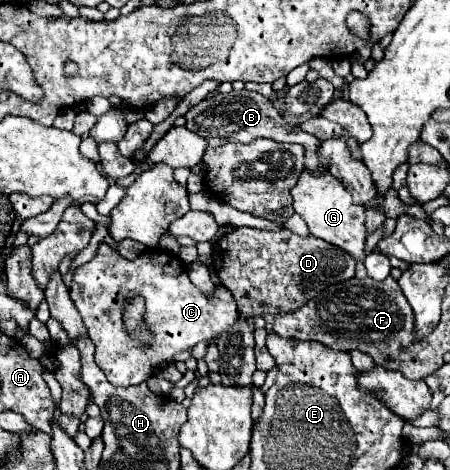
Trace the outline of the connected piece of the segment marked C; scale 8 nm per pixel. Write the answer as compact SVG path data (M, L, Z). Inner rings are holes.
M100 244L98 254L90 262L86 262L84 266L80 266L74 272L74 286L70 290L70 298L72 298L74 306L78 308L82 320L84 320L84 326L88 330L90 340L96 346L96 364L102 368L108 382L114 384L114 386L132 386L132 384L140 384L140 382L148 380L152 370L158 364L172 362L178 352L190 350L198 342L208 342L208 340L220 336L220 332L224 332L230 324L234 324L238 320L236 302L234 302L232 294L224 286L214 288L214 292L206 296L204 292L200 292L190 282L188 268L182 266L182 260L176 254L170 254L170 252L160 250L160 248L154 248L154 250L150 248L142 256L138 256L134 260L128 260L128 258L120 256L116 250L112 250L108 244ZM136 276L142 276L142 298L144 298L146 310L150 310L150 316L144 316L146 326L154 334L154 338L152 338L152 342L148 346L140 344L138 340L132 340L130 334L126 332L124 324L122 324L124 322L122 300L126 296L136 294Z

